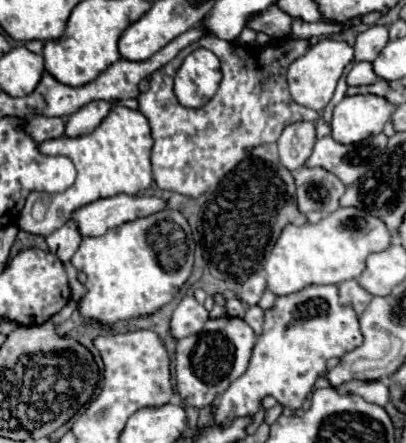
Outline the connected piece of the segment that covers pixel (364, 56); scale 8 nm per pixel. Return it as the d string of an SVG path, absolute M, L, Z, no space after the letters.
M372 25L370 29L362 31L354 45L354 59L356 61L374 61L378 53L388 43L388 27L386 25Z

